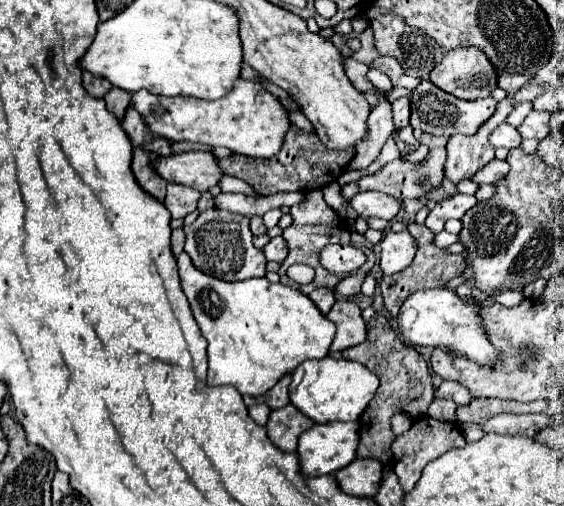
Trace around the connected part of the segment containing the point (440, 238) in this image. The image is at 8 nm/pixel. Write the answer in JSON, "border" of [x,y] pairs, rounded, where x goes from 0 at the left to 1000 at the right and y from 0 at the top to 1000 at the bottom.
{"border":[[[785,455],[771,464],[770,482],[778,490],[794,490],[801,482],[812,478],[812,472],[812,462],[801,462]]]}

